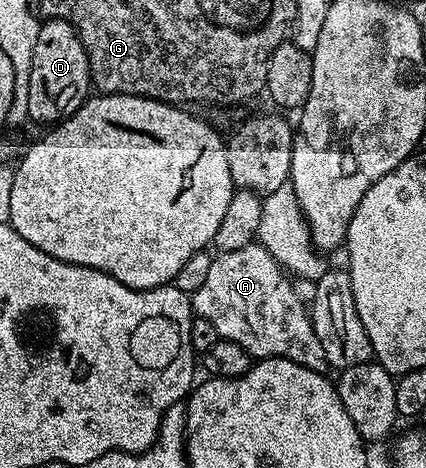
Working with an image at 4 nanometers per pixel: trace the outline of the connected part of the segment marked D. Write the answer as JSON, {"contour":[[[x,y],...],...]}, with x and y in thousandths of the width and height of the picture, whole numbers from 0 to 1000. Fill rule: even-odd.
{"contour":[[[138,38],[106,41],[89,64],[70,156],[68,259],[87,256],[101,269],[138,265],[195,226],[211,205],[207,188],[216,186],[207,109],[178,66],[178,53]]]}

